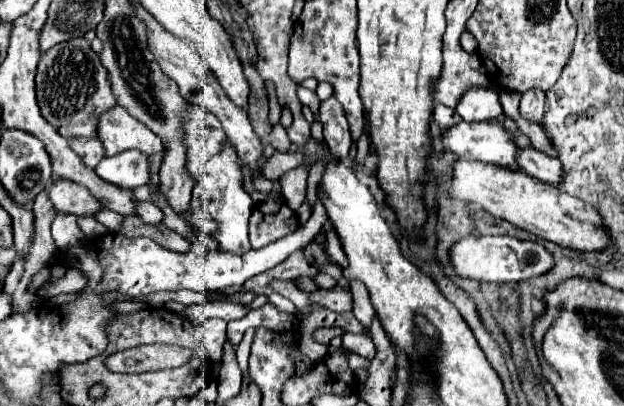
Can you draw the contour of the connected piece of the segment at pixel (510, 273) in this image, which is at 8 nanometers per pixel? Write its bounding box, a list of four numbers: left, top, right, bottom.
[448,237,552,283]

